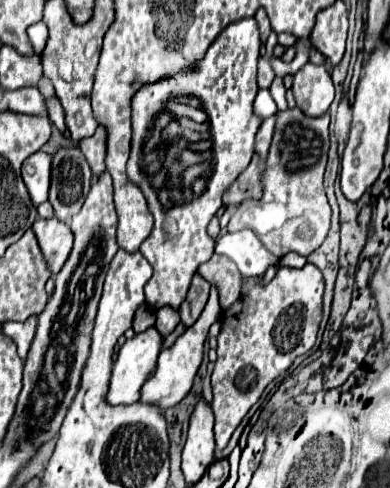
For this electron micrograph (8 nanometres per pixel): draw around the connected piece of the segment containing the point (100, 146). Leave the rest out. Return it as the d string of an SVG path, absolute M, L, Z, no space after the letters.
M100 125L92 137L82 139L78 143L78 147L86 155L90 167L92 167L92 173L96 177L102 175L104 169L106 169L106 165L104 165L104 159L106 159L106 137L108 137L108 131L106 131L104 125Z

